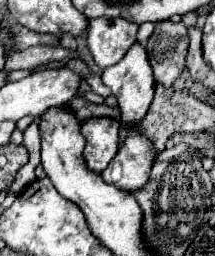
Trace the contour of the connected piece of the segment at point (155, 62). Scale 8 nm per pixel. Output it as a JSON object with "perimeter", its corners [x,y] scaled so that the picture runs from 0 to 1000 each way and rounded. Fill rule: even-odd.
{"perimeter":[[[735,86],[688,156],[688,234],[735,328],[800,336],[847,289],[874,211],[874,117],[847,86]]]}

